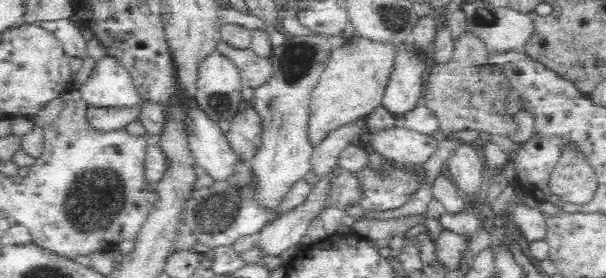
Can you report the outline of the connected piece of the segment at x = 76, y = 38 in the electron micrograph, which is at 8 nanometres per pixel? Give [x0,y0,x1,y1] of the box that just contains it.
[32,19,86,57]

